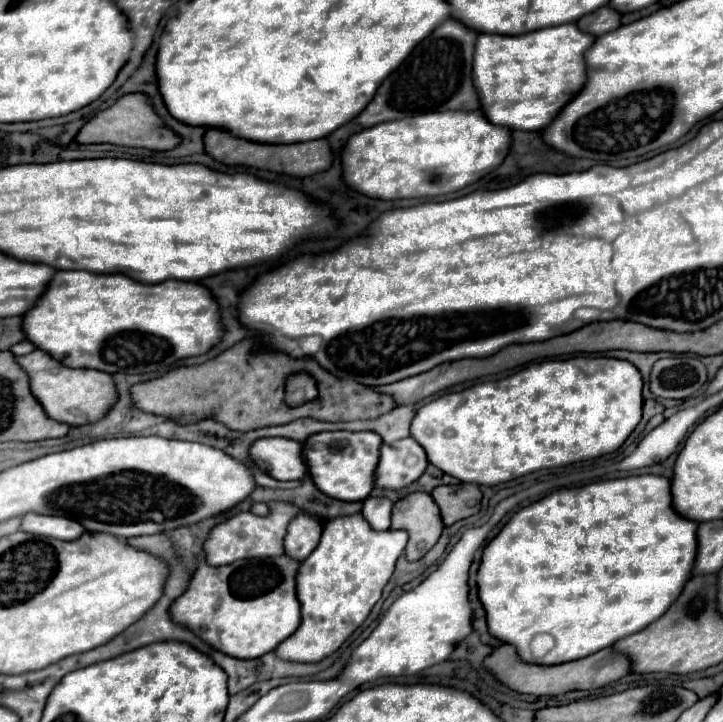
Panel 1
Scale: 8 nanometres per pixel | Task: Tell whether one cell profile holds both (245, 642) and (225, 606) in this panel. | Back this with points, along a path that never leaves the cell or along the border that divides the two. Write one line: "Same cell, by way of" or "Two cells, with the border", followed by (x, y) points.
Same cell, by way of (232, 628)

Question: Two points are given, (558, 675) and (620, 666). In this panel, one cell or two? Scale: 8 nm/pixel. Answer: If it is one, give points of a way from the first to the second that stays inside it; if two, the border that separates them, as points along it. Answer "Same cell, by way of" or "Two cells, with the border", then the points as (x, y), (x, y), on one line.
Same cell, by way of (589, 676)

